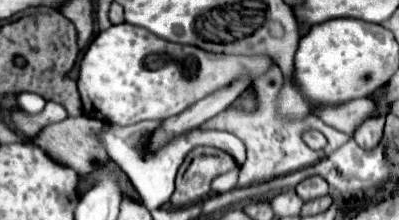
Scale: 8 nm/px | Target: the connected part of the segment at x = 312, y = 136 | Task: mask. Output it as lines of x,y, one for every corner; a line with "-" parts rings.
307,130
307,132
303,134
303,140
305,140
305,144
307,144
309,148
313,148
313,150
321,150
321,148
327,144
325,136
319,134
317,130

